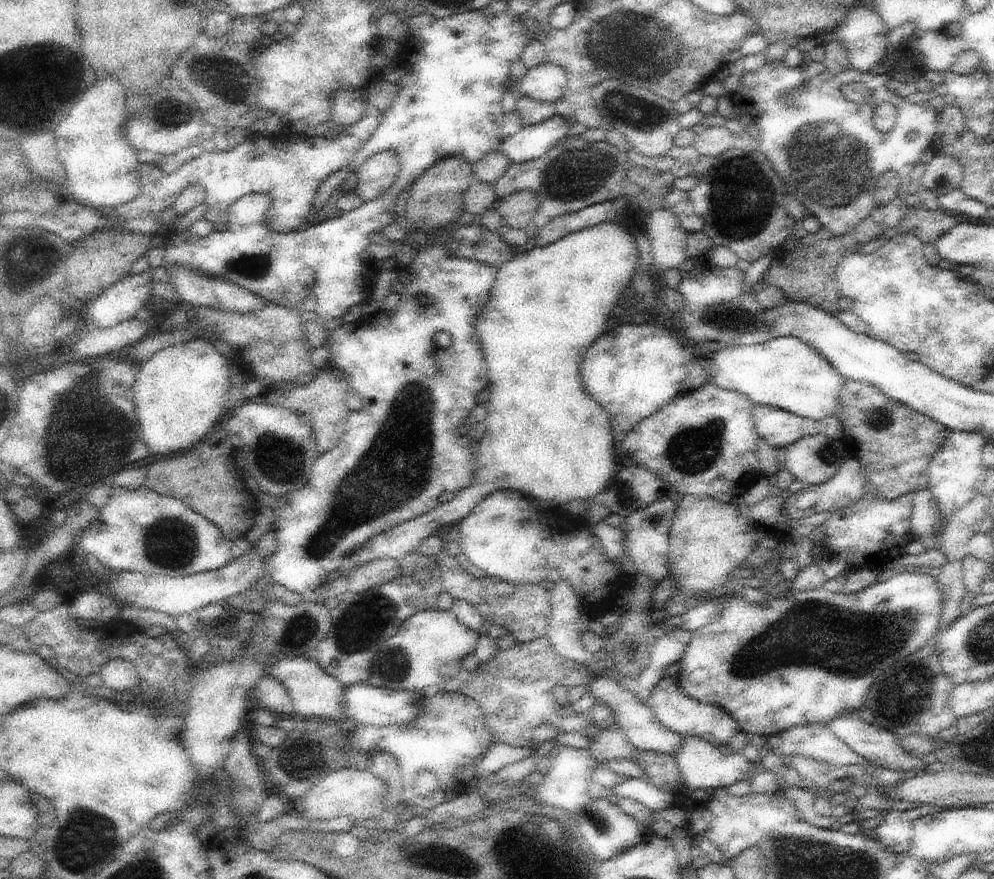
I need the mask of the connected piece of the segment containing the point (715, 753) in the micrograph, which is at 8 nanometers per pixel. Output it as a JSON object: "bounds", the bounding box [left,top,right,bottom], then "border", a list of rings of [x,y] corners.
{"bounds":[675,734,754,790],"border":[[[694,734],[684,738],[684,744],[675,757],[678,761],[682,782],[692,790],[729,787],[740,780],[748,780],[754,776],[750,771],[750,761],[740,751],[723,749],[719,744],[712,745],[702,736],[694,736]]]}

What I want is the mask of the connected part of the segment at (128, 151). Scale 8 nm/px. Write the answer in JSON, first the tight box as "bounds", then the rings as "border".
{"bounds":[56,74,141,209],"border":[[[112,74],[100,78],[82,94],[82,98],[74,104],[70,114],[56,127],[56,150],[58,158],[62,160],[66,168],[66,186],[62,190],[64,198],[70,198],[74,202],[92,206],[98,209],[114,209],[130,200],[134,200],[140,194],[140,173],[141,162],[138,160],[138,150],[128,142],[124,126],[128,120],[126,104],[128,96],[118,78]]]}

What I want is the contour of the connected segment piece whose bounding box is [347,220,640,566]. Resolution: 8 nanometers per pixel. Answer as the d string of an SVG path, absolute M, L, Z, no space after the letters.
M610 220L567 234L552 244L534 247L497 270L490 300L480 310L478 324L475 324L488 366L490 402L486 406L486 434L476 452L472 486L457 492L452 500L441 503L432 512L370 538L348 556L348 563L359 566L383 558L404 558L423 540L437 536L442 526L458 525L494 490L518 490L537 500L552 501L556 507L603 494L614 482L622 462L615 448L608 413L584 390L580 366L592 344L605 333L606 322L616 302L630 284L630 278L634 278L636 268L640 266L639 254L631 232Z

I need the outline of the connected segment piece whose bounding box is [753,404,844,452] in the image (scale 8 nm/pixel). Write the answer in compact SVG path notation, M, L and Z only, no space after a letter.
M755 404L753 412L760 438L780 452L810 435L821 434L834 440L844 438L842 423L836 415L812 420L781 408L761 404Z

